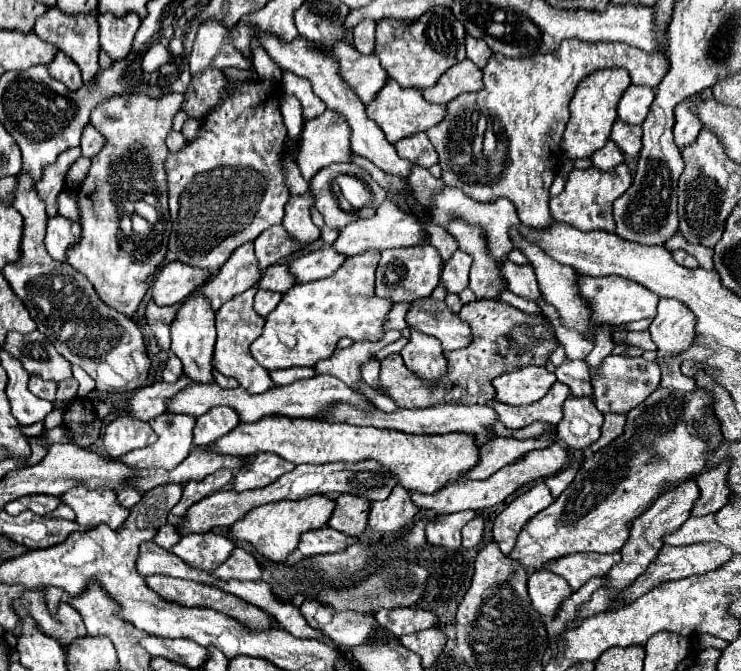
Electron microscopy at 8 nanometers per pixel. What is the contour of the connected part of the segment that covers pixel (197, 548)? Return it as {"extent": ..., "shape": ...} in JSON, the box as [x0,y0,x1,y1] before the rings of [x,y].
{"extent":[170,532,234,570],"shape":[[[208,532],[208,534],[188,534],[182,536],[178,544],[170,548],[180,560],[200,570],[216,570],[234,550],[234,542],[226,536]]]}

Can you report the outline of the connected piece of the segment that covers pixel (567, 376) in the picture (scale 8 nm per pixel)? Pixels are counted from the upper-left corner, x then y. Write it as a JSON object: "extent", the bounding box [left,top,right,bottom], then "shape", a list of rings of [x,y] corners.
{"extent":[554,360,594,398],"shape":[[[568,360],[562,366],[558,366],[554,374],[562,384],[566,384],[572,390],[574,396],[594,398],[590,384],[590,368],[582,360]]]}

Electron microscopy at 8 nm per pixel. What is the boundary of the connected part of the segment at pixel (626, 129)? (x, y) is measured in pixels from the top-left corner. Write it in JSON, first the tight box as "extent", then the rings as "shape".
{"extent":[610,120,642,156],"shape":[[[620,120],[614,122],[612,126],[612,134],[610,134],[610,140],[614,144],[618,144],[618,148],[624,152],[624,154],[630,154],[630,156],[638,156],[640,148],[642,148],[642,128],[640,126],[630,126],[630,124],[624,124]]]}

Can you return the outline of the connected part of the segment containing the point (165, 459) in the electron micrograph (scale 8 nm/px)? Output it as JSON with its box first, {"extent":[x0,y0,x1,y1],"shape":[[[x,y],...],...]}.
{"extent":[120,414,196,468],"shape":[[[162,414],[150,420],[158,440],[142,450],[120,456],[130,468],[176,468],[192,450],[192,428],[196,418],[188,414]]]}

